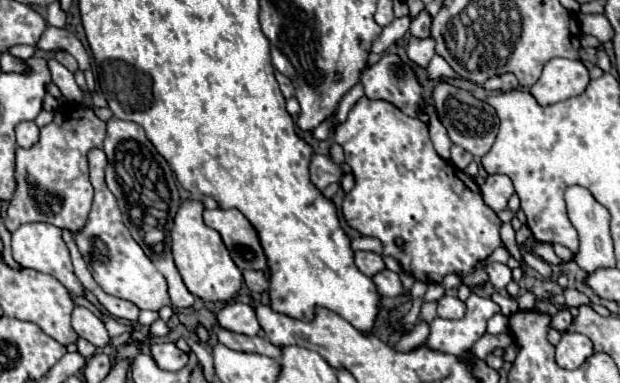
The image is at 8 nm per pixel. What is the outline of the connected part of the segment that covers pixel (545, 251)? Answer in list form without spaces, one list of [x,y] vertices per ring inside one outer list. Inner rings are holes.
[[[528,239],[528,243],[526,243],[536,255],[540,255],[546,263],[550,263],[550,265],[562,265],[564,261],[554,253],[554,249],[552,249],[552,245],[548,245],[548,243],[538,243],[538,241],[534,241],[534,239]]]

